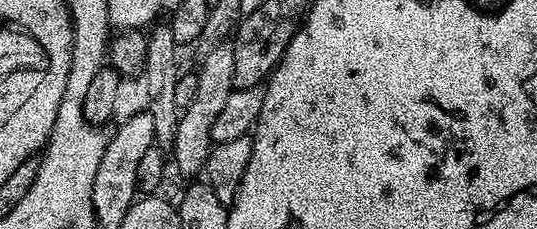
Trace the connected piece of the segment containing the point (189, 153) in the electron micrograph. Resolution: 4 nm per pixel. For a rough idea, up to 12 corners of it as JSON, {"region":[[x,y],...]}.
{"region":[[232,41],[204,51],[195,100],[180,111],[171,158],[197,176],[211,124],[235,89]]}

